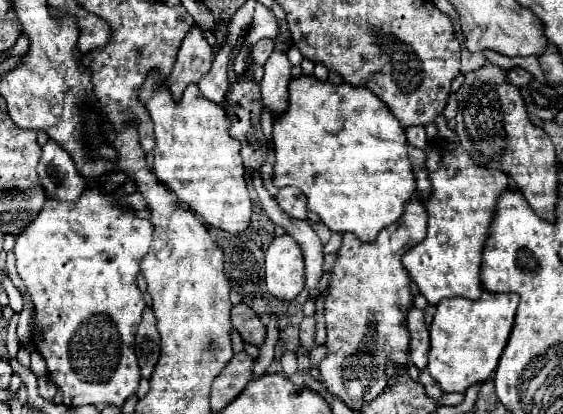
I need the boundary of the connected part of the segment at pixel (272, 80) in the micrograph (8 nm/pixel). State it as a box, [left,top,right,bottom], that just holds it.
[261,52,291,114]

